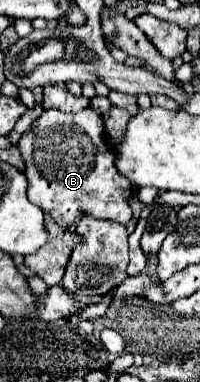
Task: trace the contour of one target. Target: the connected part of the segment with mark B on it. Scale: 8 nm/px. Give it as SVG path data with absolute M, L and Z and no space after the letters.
M84 108L76 114L44 110L42 116L20 136L18 148L26 162L24 174L28 178L28 198L48 212L56 224L66 230L76 230L82 212L124 226L134 220L130 208L134 186L116 170L116 156L106 146L102 116L92 108Z

